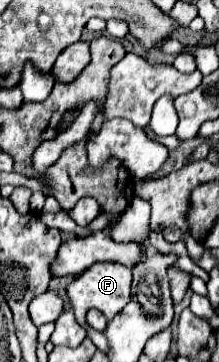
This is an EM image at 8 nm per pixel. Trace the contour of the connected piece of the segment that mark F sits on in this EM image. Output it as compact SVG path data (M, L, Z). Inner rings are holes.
M95 263L85 273L75 277L67 287L67 295L71 299L75 317L81 325L85 325L85 313L91 307L99 309L111 321L129 303L129 291L131 291L131 269L121 263Z

